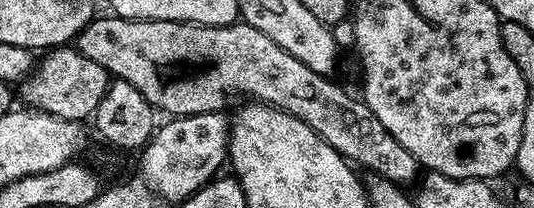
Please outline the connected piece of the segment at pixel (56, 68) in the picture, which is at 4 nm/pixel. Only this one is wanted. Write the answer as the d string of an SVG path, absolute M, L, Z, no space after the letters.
M54 48L41 55L42 63L35 65L21 83L22 98L27 107L60 116L69 122L82 122L96 112L100 100L110 85L111 75L100 64L88 60L77 48Z

